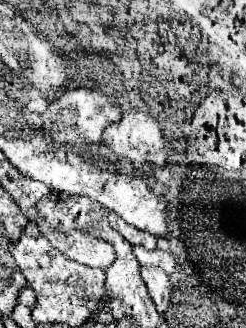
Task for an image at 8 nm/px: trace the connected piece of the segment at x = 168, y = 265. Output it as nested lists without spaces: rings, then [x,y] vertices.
[[[136,246],[136,256],[138,256],[138,260],[140,260],[142,266],[164,268],[168,276],[172,276],[176,272],[176,260],[174,260],[170,252],[162,251],[162,248],[158,248],[156,252],[148,252],[142,246]]]

